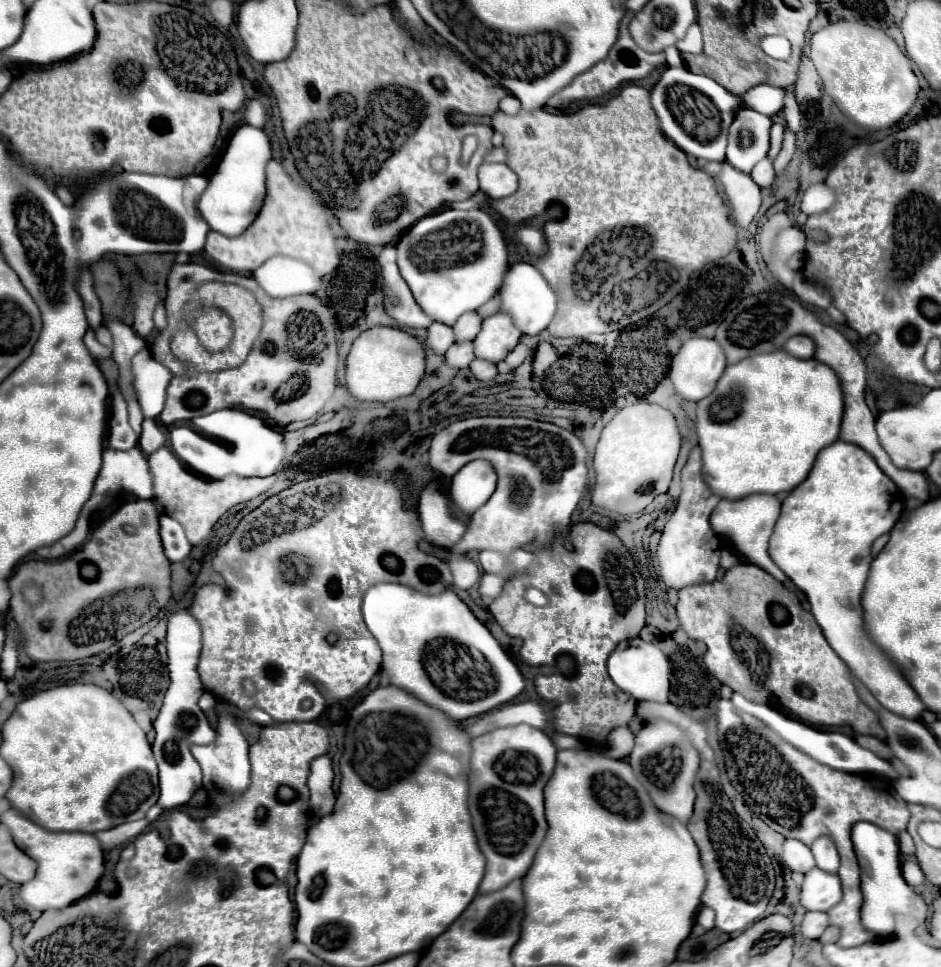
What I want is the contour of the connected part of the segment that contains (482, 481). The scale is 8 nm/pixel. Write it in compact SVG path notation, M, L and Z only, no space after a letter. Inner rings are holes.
M472 461L464 465L450 481L450 499L452 499L452 511L460 517L470 517L478 507L478 499L486 501L496 489L496 473L490 467L488 461Z

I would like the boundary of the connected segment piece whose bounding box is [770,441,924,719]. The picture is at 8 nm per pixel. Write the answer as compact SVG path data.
M836 441L818 453L810 475L782 501L782 513L770 537L770 557L792 579L792 583L806 593L812 607L812 615L822 627L826 641L850 667L850 671L870 689L878 703L904 719L920 719L924 711L922 701L902 677L900 669L890 659L886 659L886 655L862 631L864 625L860 595L872 561L870 547L880 535L888 533L894 527L894 523L902 515L902 509L902 493L892 483L892 479L882 473L874 457L854 443Z

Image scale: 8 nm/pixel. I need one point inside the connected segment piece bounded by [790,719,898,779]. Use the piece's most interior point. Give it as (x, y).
(836, 750)

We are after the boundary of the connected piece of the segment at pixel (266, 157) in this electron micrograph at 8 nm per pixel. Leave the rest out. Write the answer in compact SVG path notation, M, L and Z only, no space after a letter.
M242 125L236 129L222 161L218 163L216 171L210 175L208 187L204 189L204 193L200 197L198 207L200 207L202 217L210 225L210 229L214 229L222 235L234 237L234 235L242 233L254 221L254 217L258 215L258 211L262 207L264 195L266 195L264 167L270 159L272 159L270 139L266 137L266 133L262 129L256 129L250 125Z

